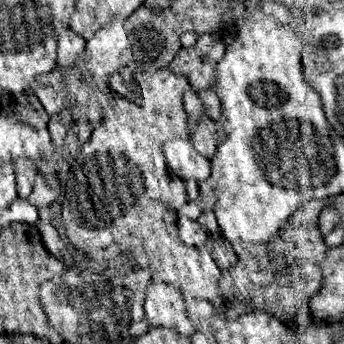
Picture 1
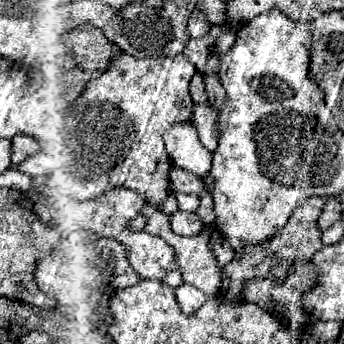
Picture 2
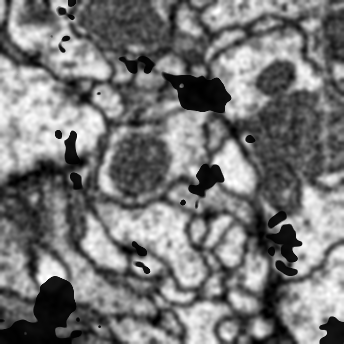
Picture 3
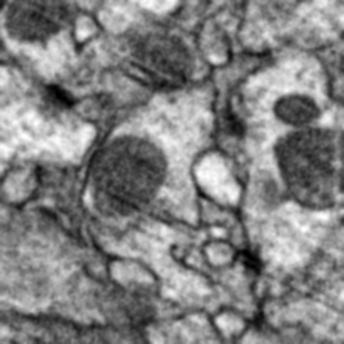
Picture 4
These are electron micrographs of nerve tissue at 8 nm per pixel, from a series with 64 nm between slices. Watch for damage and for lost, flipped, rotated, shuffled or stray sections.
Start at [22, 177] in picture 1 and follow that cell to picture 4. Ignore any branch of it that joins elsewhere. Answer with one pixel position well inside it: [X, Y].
[51, 175]

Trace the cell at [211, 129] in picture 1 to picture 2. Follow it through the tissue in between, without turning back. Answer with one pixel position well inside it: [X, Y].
[206, 120]

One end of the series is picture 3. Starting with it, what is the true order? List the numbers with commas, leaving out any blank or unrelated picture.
3, 4, 2, 1

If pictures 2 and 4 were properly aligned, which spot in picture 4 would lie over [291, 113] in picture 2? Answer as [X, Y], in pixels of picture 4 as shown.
[317, 135]

